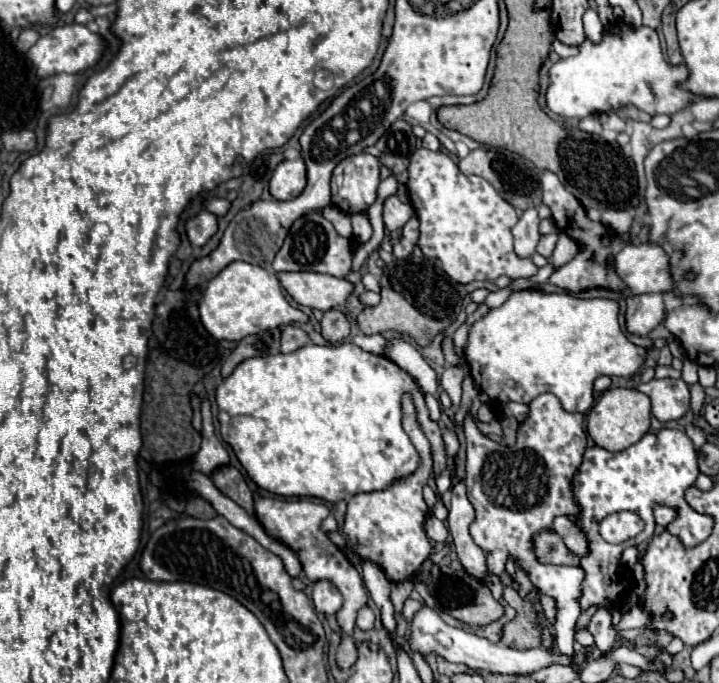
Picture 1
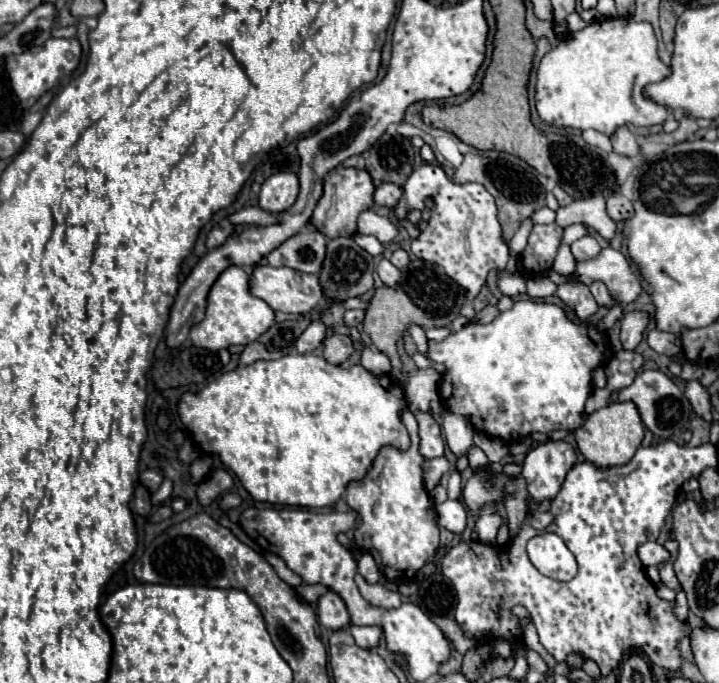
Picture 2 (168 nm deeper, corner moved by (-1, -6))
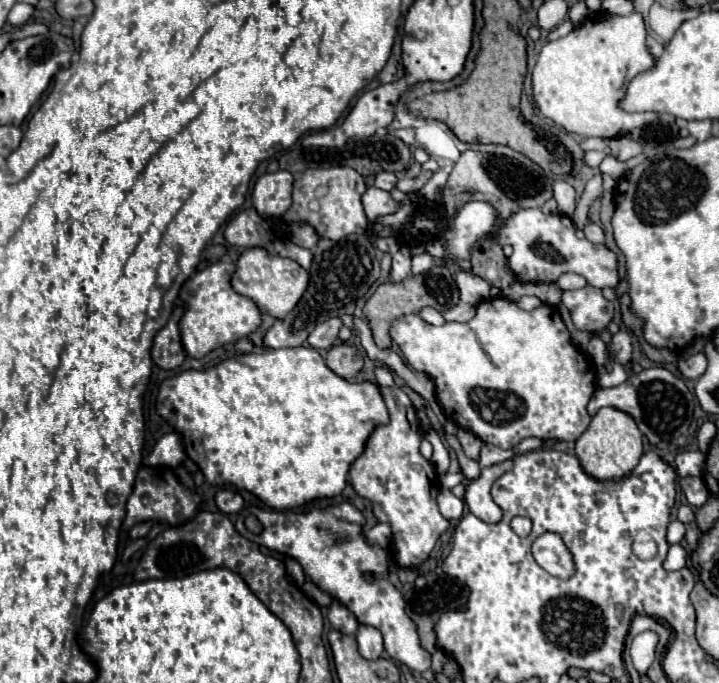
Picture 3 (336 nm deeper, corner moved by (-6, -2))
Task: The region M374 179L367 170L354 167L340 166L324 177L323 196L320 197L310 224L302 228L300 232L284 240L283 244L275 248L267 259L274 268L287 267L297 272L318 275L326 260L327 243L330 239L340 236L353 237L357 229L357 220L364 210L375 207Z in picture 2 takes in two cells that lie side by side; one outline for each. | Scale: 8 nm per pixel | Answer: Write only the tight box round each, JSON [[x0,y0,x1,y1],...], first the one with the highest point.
[[312,166,375,240],[265,223,328,275]]

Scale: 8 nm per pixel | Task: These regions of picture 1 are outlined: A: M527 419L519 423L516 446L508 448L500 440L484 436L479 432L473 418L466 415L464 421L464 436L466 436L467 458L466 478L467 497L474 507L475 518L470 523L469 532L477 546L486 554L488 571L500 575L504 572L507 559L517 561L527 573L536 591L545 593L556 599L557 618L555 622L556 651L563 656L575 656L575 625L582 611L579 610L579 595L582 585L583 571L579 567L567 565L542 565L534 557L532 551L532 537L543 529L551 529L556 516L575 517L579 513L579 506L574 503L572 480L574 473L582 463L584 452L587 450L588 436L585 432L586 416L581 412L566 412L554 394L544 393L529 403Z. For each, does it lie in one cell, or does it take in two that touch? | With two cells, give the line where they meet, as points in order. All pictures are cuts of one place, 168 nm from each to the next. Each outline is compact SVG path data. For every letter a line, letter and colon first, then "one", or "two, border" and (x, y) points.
A: one

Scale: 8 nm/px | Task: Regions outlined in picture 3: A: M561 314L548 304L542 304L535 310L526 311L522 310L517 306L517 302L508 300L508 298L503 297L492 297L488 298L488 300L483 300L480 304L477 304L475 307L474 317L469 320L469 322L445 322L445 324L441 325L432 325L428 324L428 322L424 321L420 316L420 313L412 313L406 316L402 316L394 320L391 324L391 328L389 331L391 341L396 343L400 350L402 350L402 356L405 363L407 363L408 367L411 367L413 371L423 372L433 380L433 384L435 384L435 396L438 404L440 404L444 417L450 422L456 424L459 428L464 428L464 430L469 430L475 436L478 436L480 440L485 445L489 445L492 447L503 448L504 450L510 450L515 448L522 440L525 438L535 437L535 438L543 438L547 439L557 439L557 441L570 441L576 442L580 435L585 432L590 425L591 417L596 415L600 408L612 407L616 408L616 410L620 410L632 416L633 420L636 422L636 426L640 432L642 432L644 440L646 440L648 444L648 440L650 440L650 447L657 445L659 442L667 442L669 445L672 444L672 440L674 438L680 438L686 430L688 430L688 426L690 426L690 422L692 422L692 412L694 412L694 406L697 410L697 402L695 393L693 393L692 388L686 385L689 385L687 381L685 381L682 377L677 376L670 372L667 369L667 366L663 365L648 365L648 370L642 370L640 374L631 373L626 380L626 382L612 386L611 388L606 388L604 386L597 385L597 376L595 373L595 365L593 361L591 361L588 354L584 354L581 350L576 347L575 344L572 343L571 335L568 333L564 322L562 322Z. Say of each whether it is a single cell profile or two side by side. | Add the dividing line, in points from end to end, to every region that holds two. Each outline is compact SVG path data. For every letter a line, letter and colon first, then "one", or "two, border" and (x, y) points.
A: two, border (597, 385), (585, 408), (591, 416)

